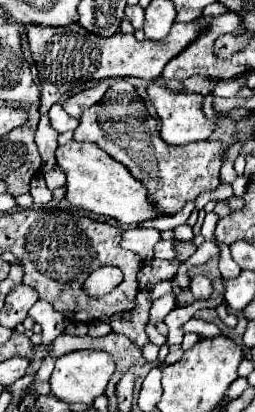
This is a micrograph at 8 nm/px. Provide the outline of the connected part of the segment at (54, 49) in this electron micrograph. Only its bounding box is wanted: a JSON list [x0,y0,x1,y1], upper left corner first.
[27,16,213,175]

